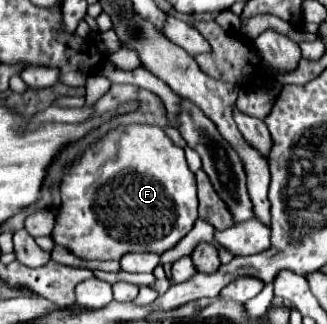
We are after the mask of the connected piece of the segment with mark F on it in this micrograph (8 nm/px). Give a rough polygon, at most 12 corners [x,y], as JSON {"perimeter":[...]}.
{"perimeter":[[160,126],[64,172],[52,240],[84,260],[174,248],[196,178]]}

